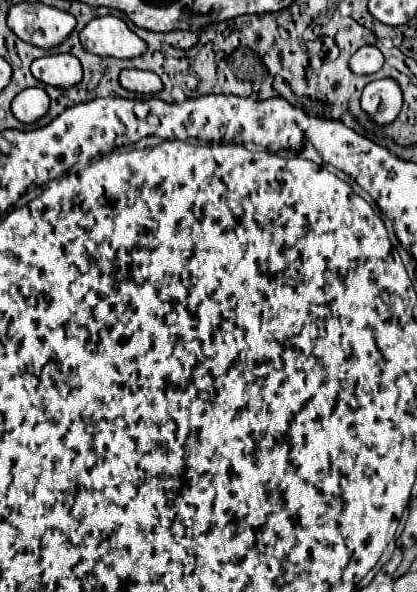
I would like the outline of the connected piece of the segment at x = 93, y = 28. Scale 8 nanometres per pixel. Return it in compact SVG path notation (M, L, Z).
M94 17L82 31L80 43L88 53L102 57L138 57L146 51L146 43L128 29L128 25L114 17Z

